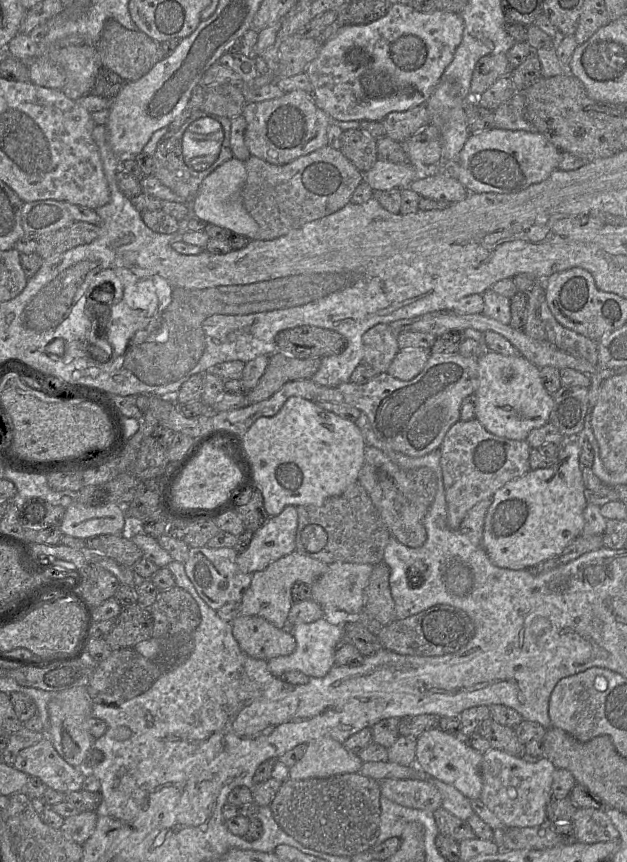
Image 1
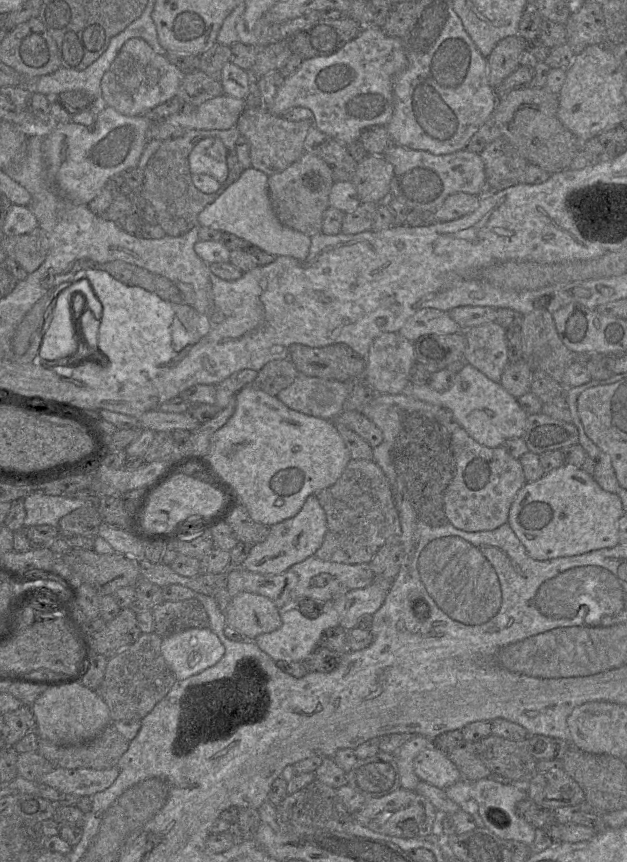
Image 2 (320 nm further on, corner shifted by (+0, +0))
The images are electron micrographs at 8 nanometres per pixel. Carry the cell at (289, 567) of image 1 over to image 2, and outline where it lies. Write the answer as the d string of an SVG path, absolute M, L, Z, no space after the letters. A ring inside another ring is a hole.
M315 555L292 565L288 570L294 572L298 577L298 583L291 591L291 604L298 603L306 598L333 602L336 598L351 590L365 588L374 580L374 573L369 563L344 564L331 561L323 561Z

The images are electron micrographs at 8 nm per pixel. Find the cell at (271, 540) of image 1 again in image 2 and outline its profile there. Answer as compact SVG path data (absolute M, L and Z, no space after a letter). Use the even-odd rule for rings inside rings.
M310 495L301 510L291 518L270 526L267 538L252 545L241 567L262 574L282 574L292 565L315 555L327 532L327 518L316 495Z

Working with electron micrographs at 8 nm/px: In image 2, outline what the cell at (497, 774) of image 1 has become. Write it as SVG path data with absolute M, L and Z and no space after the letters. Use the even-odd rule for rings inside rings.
M487 777L472 782L470 796L476 803L485 828L503 840L516 840L528 846L532 845L535 828L522 819L516 811L517 803L528 798L527 785L503 784Z

